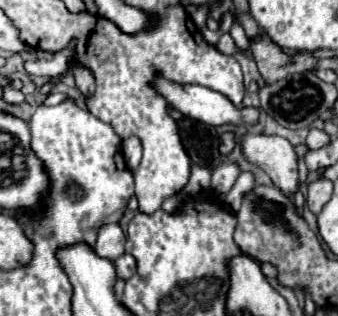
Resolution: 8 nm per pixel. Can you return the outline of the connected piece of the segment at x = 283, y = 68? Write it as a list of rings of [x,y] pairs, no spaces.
[[[266,35],[262,37],[262,41],[256,41],[250,45],[254,59],[258,63],[258,69],[264,77],[266,83],[278,81],[280,77],[286,77],[288,73],[296,73],[296,71],[310,71],[318,59],[314,59],[310,53],[300,53],[298,57],[290,57],[286,53],[280,51],[280,47],[276,43],[272,43]]]

